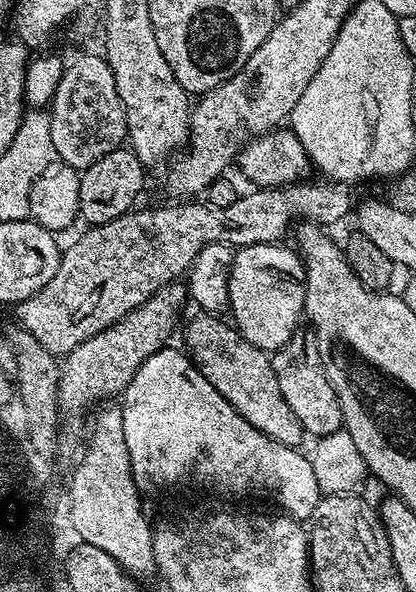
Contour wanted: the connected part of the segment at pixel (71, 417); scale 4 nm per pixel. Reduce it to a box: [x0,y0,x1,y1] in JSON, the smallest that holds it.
[57,280,188,424]

